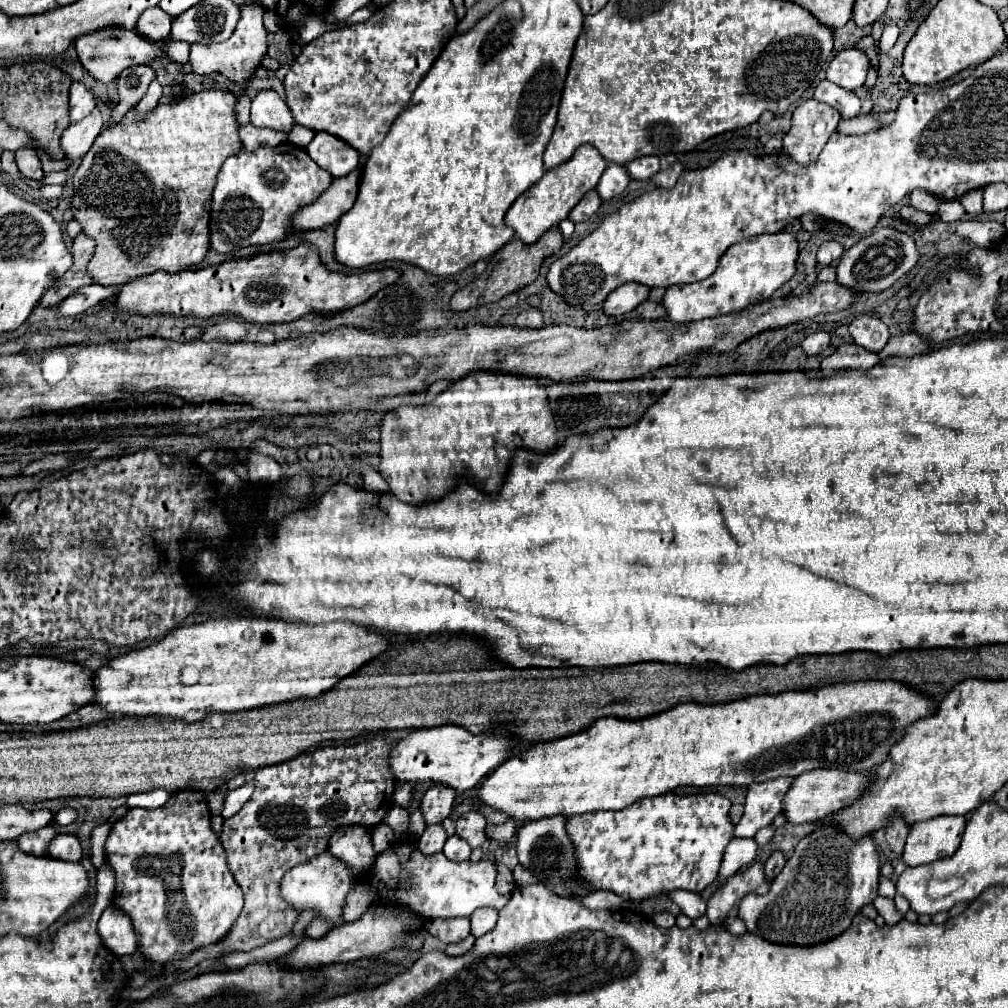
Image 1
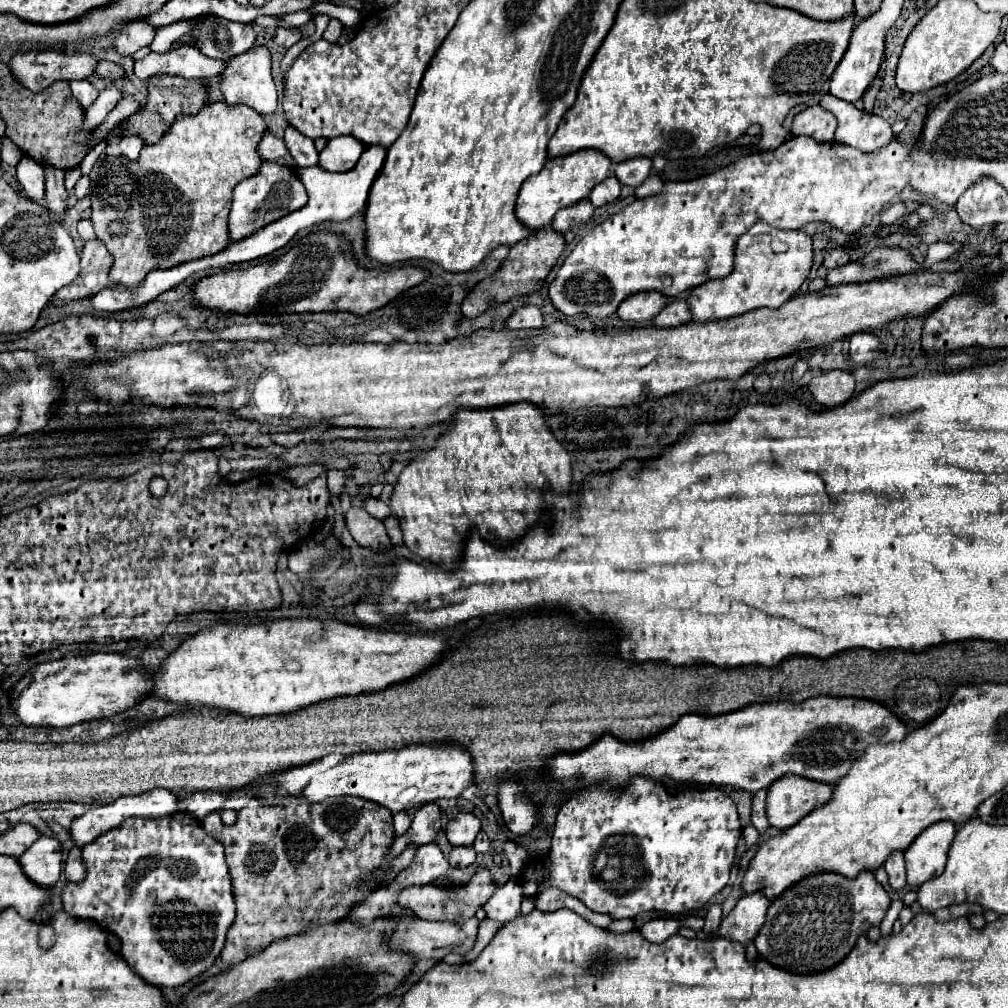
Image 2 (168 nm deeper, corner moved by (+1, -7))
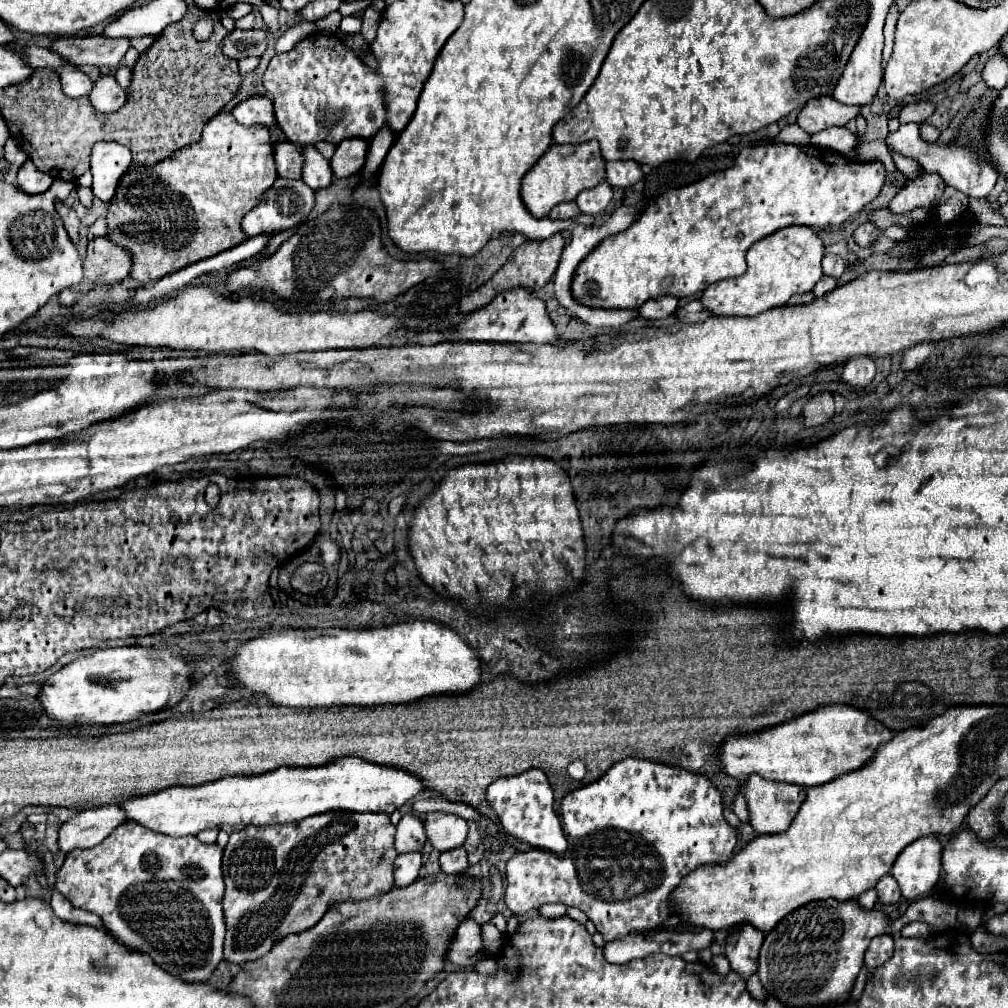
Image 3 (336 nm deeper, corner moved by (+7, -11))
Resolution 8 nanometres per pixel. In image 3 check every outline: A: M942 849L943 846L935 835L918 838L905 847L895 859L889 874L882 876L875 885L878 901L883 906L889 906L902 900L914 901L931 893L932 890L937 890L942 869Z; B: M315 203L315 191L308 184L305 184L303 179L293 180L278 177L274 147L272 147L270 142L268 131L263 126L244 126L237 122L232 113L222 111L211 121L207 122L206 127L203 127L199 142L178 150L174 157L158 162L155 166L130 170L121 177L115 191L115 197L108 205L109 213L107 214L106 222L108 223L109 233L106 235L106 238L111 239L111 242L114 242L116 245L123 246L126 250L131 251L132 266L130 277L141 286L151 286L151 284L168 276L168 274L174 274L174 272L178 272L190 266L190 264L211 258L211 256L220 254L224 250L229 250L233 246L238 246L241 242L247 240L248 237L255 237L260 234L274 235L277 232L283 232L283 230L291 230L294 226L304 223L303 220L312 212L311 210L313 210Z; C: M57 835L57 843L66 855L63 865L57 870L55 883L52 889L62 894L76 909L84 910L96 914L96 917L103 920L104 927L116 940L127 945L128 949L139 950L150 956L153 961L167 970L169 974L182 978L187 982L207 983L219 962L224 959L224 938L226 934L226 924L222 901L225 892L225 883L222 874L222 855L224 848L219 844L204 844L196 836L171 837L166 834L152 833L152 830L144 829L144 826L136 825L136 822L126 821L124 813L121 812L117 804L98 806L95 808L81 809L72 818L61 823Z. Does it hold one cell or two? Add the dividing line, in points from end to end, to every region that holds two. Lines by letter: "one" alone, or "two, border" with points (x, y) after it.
A: two, border (889, 873), (896, 881), (900, 896), (903, 899)
B: two, border (278, 177), (263, 195), (260, 202), (241, 220), (242, 230), (248, 236)
C: two, border (125, 820), (96, 845), (88, 848), (71, 849), (65, 854)

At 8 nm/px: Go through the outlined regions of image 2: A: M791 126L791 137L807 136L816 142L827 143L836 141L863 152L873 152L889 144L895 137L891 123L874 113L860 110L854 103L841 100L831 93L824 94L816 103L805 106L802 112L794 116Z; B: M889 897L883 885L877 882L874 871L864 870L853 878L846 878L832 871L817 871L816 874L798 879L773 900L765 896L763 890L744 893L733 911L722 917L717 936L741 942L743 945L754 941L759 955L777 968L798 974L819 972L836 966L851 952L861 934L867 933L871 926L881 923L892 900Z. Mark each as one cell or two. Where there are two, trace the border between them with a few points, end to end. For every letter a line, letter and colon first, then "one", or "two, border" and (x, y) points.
A: two, border (815, 103), (819, 104), (835, 119), (834, 140)
B: two, border (770, 900), (765, 910), (764, 921), (753, 936), (754, 940)

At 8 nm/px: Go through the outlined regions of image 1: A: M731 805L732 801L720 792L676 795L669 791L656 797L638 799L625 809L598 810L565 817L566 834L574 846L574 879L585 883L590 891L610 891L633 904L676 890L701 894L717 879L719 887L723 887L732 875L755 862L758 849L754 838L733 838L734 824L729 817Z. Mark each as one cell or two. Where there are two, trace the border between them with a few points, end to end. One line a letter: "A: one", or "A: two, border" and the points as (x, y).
A: two, border (733, 838), (723, 850), (717, 878)

